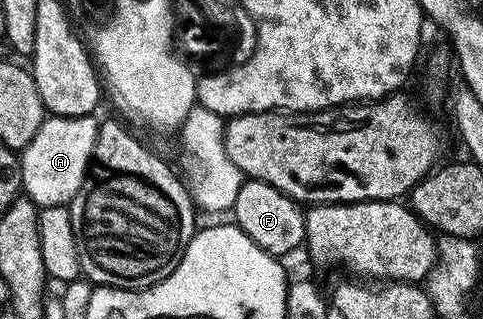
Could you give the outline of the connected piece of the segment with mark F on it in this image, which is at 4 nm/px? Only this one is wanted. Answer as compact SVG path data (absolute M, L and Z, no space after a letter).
M260 181L244 182L243 188L235 194L231 215L235 218L234 230L244 235L257 249L261 249L276 261L283 261L286 255L300 250L303 245L303 217L295 200Z

